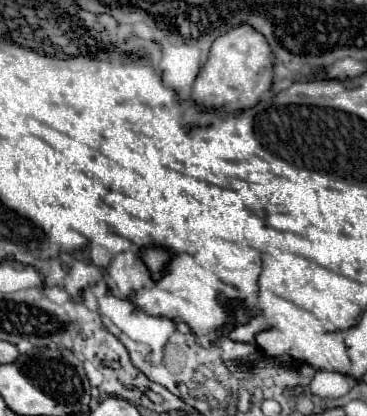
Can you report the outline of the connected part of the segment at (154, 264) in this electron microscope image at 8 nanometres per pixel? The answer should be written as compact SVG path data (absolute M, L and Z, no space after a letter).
M145 249L141 253L141 257L147 263L147 267L153 271L153 277L159 277L163 267L165 267L165 263L169 261L167 251L163 251L163 249Z

